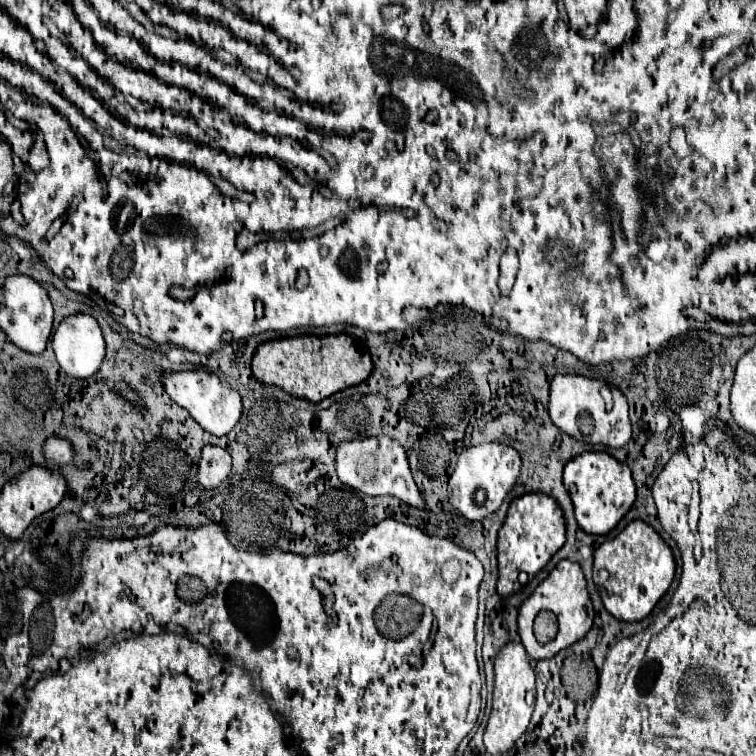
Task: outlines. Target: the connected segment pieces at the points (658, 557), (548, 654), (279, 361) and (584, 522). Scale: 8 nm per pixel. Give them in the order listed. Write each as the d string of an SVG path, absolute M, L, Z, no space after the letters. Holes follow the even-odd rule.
M634 520L616 538L596 548L594 572L598 572L600 568L606 568L610 572L606 592L602 592L606 610L618 620L638 622L646 618L658 604L658 600L668 592L676 574L676 560L670 546L658 536L652 526L642 520Z
M562 560L550 572L550 576L534 590L534 594L522 604L522 608L518 612L518 632L520 632L522 646L526 648L528 656L534 658L534 660L546 660L546 658L554 658L560 650L570 648L572 644L576 644L578 640L582 640L590 632L592 620L594 620L594 606L592 606L592 600L590 600L588 590L586 590L586 578L582 574L582 568L576 562ZM542 610L554 612L556 618L558 618L558 626L560 626L556 640L552 640L550 644L538 644L536 638L534 638L534 634L532 634L534 618Z
M298 336L268 340L260 344L252 358L252 374L262 384L272 384L294 398L320 402L340 390L360 384L372 370L372 358L360 344L346 336Z
M584 452L564 468L564 486L574 504L578 526L588 534L608 534L636 500L636 486L628 464L618 462L606 452Z

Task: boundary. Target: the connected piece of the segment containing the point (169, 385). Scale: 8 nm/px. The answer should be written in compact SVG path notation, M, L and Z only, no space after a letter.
M196 370L196 372L176 372L176 374L164 374L162 378L162 384L164 388L168 390L170 398L186 408L192 418L206 430L210 432L212 436L224 436L228 434L234 424L240 420L240 414L242 414L242 400L238 396L238 392L226 388L222 384L222 380L212 374L212 372L204 372L204 370Z

